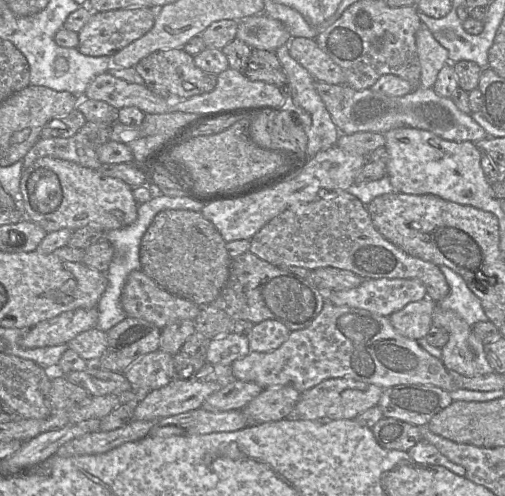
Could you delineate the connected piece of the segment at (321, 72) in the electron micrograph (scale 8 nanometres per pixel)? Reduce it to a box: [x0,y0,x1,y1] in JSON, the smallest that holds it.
[289,38,345,85]

